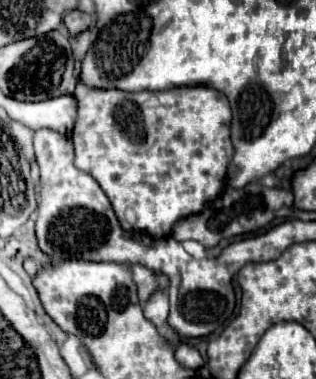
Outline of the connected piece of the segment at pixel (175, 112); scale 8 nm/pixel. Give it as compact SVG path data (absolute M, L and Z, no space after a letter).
M76 85L74 91L76 99L78 99L78 119L72 131L72 143L74 143L74 165L80 171L90 173L98 185L102 187L102 191L108 195L112 209L122 225L122 229L126 231L146 231L150 237L168 237L172 231L172 225L192 213L200 213L206 203L214 201L220 191L224 189L224 177L226 177L226 169L228 163L232 159L234 147L230 141L230 105L228 99L224 97L224 93L210 89L210 87L180 87L180 89L170 89L170 91L140 91L140 93L126 93L126 91L118 91L118 89L92 89L86 85Z

